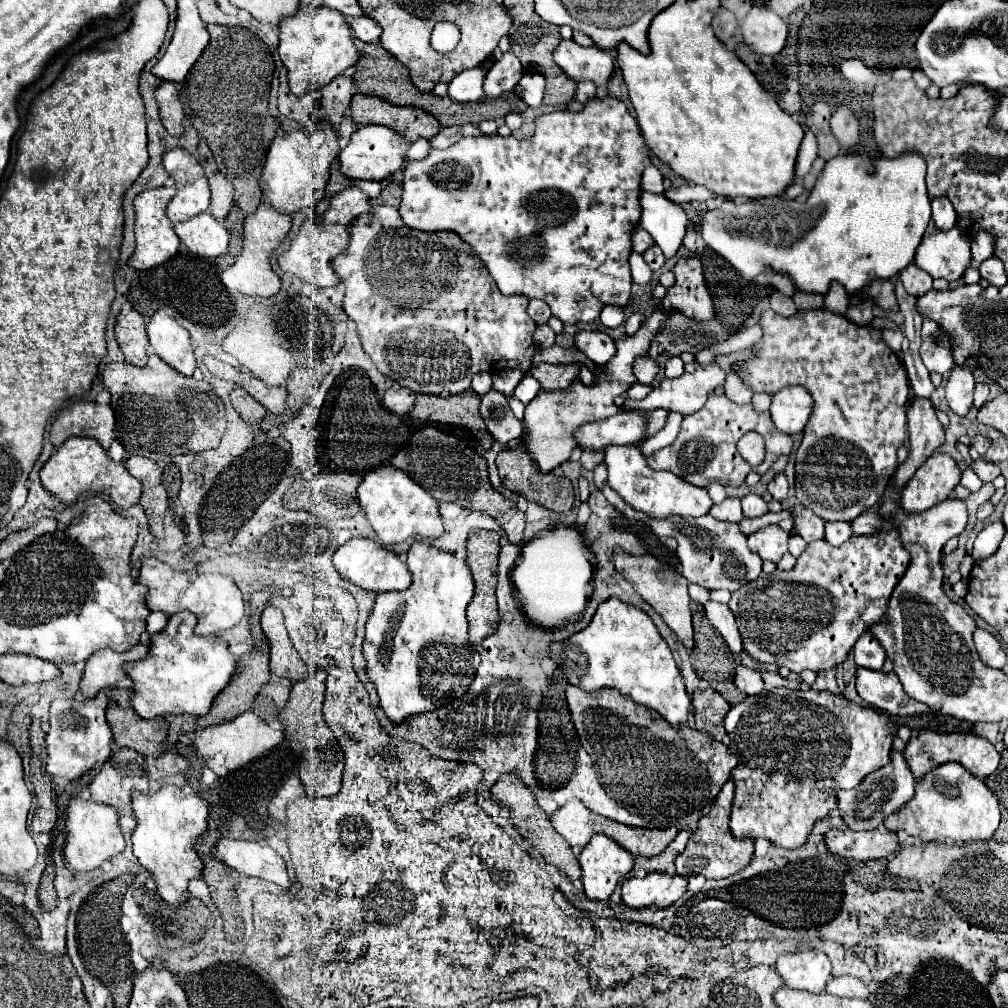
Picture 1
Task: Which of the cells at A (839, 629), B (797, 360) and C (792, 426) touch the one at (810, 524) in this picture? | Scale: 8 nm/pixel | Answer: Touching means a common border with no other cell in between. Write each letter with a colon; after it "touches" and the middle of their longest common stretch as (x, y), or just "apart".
A: touches (815, 541)
B: touches (812, 510)
C: apart

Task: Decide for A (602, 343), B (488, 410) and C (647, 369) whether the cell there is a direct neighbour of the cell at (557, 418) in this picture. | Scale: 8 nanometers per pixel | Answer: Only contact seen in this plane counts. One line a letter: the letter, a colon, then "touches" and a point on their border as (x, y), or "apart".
A: touches (612, 356)
B: touches (522, 427)
C: touches (632, 366)

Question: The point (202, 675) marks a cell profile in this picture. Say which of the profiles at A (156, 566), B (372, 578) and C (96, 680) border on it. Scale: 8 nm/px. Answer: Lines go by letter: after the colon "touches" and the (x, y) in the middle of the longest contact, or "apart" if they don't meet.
A: touches (196, 620)
B: apart
C: touches (135, 661)

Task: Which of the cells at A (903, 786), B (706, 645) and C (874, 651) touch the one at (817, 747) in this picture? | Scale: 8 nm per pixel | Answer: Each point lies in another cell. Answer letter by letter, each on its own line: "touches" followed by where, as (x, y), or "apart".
A: touches (860, 780)
B: touches (741, 701)
C: apart

